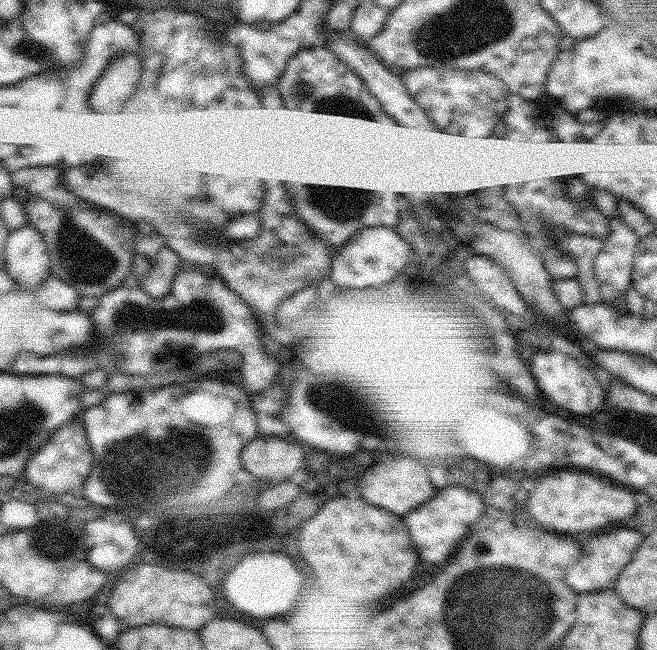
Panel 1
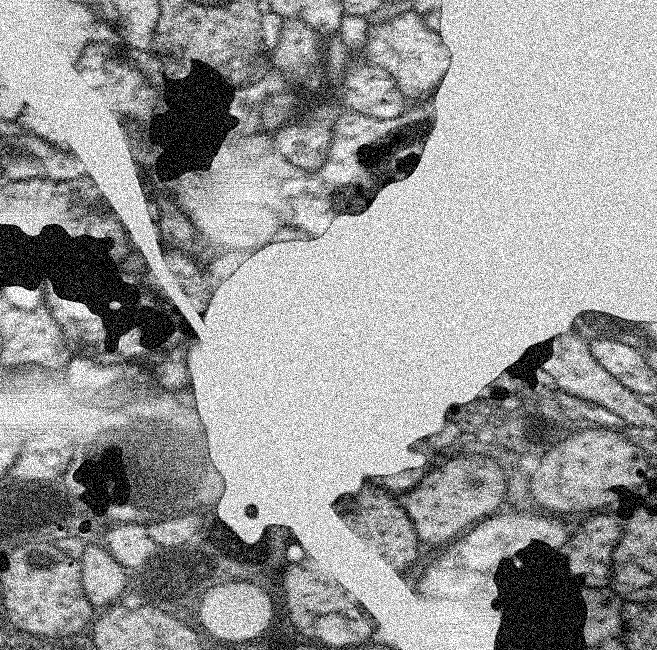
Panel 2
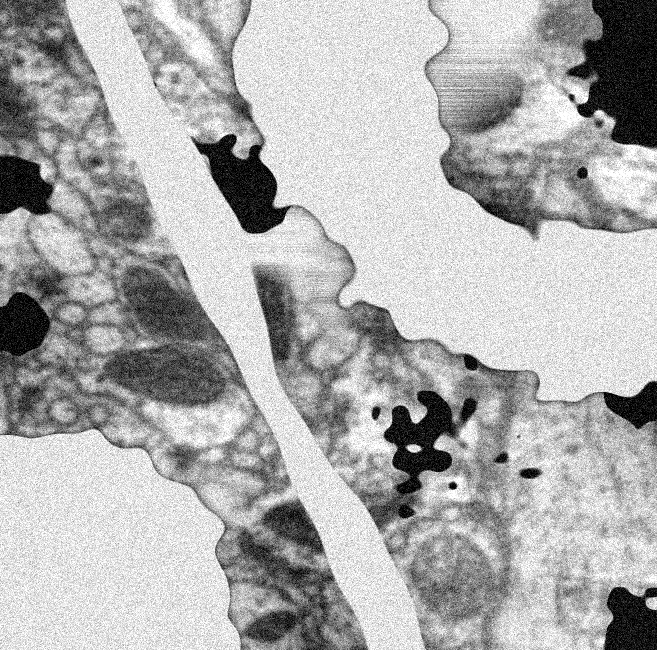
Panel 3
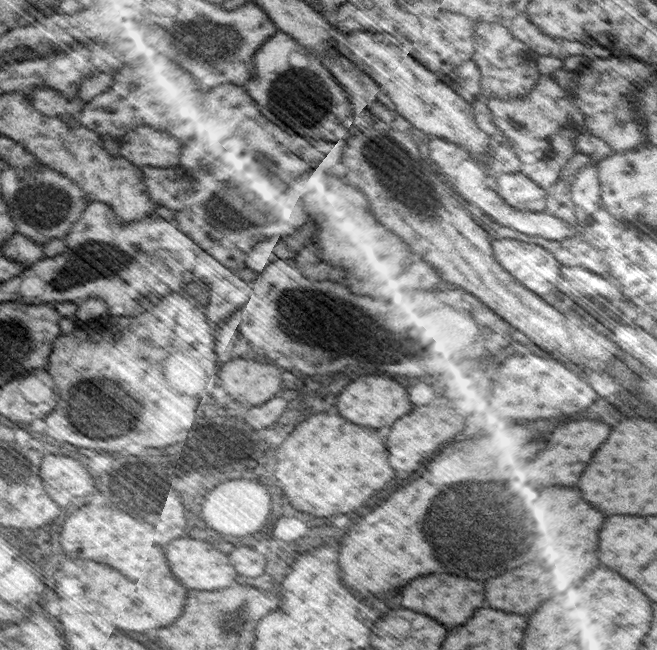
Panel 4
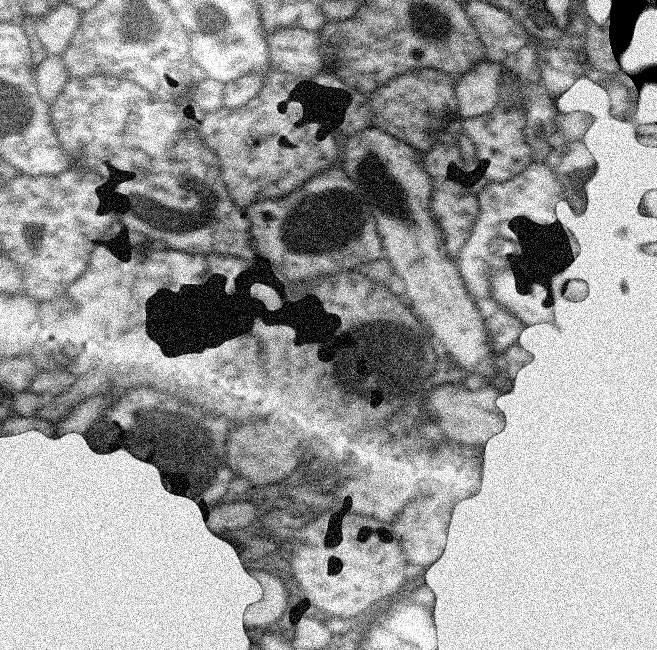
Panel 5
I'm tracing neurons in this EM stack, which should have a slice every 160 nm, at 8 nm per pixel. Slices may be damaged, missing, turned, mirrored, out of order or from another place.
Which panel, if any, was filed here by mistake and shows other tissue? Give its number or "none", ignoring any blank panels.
3

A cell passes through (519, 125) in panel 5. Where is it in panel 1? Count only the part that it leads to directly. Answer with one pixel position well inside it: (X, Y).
(572, 135)

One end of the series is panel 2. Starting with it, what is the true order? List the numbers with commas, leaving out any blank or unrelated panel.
2, 5, 1, 4

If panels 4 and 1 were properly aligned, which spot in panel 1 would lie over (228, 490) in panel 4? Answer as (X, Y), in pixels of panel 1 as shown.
(258, 567)

